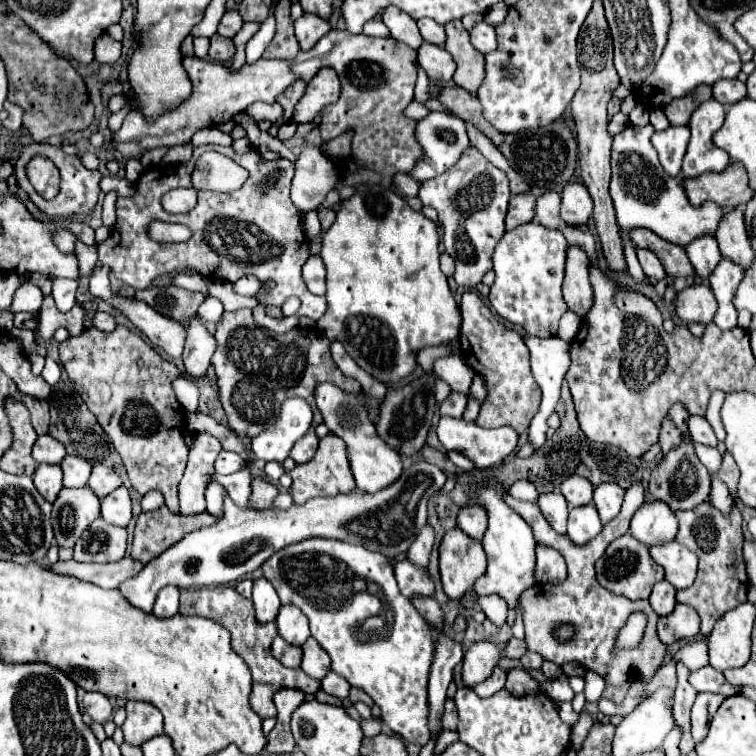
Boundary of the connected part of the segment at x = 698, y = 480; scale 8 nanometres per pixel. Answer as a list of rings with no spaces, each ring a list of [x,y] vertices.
[[[675,403],[675,405],[669,409],[669,417],[671,417],[671,421],[675,421],[675,427],[677,427],[679,433],[681,433],[681,445],[677,445],[677,447],[671,449],[669,453],[665,453],[663,459],[661,459],[661,463],[651,469],[649,493],[651,493],[655,499],[665,501],[667,505],[671,505],[673,511],[679,511],[679,509],[695,509],[695,505],[703,503],[703,501],[709,497],[709,491],[711,491],[711,477],[709,477],[707,467],[705,467],[705,465],[699,461],[699,457],[695,455],[693,439],[691,439],[691,437],[685,437],[685,433],[689,433],[687,421],[689,421],[689,417],[691,417],[691,415],[687,413],[687,407]]]

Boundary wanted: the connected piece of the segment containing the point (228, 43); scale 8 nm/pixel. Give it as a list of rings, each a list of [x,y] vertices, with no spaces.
[[[215,33],[215,35],[211,37],[211,47],[209,47],[209,57],[211,57],[211,61],[229,63],[229,61],[233,59],[233,55],[235,55],[233,39]]]

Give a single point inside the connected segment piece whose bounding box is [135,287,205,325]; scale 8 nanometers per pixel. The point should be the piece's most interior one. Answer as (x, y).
(181, 304)

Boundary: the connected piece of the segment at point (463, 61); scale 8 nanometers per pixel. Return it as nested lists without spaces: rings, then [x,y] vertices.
[[[451,21],[445,25],[447,31],[447,43],[445,49],[451,53],[451,57],[457,63],[457,71],[453,81],[467,89],[471,95],[475,95],[475,89],[483,83],[483,55],[471,45],[469,33],[463,29],[461,21]]]

